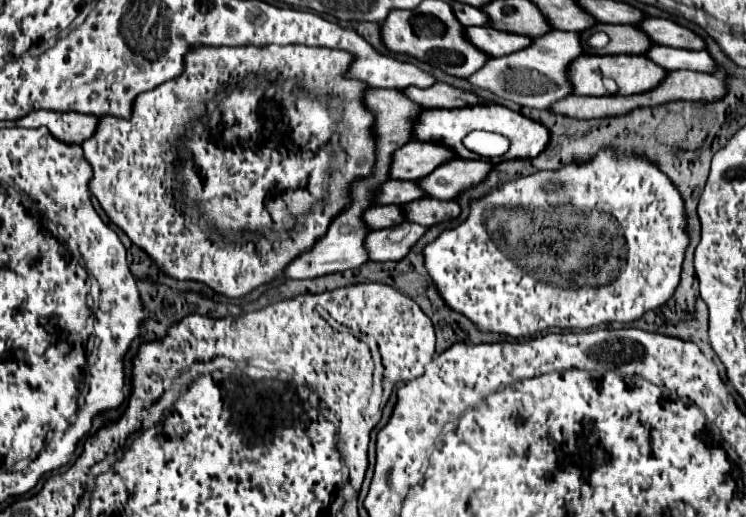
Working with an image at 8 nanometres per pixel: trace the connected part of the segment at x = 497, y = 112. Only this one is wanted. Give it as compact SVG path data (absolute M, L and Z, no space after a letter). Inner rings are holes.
M491 105L491 107L465 107L465 109L427 109L425 115L421 115L421 123L417 123L417 139L429 141L429 143L445 143L447 147L453 147L459 157L463 159L485 159L477 153L471 153L463 145L463 137L471 131L489 131L499 133L511 139L511 149L507 153L507 159L535 159L541 155L551 139L551 133L545 125L523 117L521 113L515 113L503 105Z

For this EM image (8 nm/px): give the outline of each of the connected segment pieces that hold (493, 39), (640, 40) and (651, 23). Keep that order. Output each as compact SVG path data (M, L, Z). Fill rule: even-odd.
M467 27L467 35L475 47L485 49L487 55L491 55L491 57L511 55L511 53L521 51L533 43L531 37L497 31L493 27Z
M597 25L597 31L609 35L609 43L601 49L609 55L637 55L649 51L653 41L635 25Z
M645 19L639 25L651 39L655 39L657 45L667 47L679 47L679 49L705 49L705 39L689 31L687 27L681 27L679 23L671 19Z

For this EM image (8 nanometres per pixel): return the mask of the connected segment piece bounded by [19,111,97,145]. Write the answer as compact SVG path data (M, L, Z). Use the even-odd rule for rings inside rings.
M35 111L25 115L25 119L19 119L19 127L47 127L57 139L67 139L63 143L77 143L81 145L89 135L93 135L93 127L97 127L97 117L93 115L57 115L51 111Z

